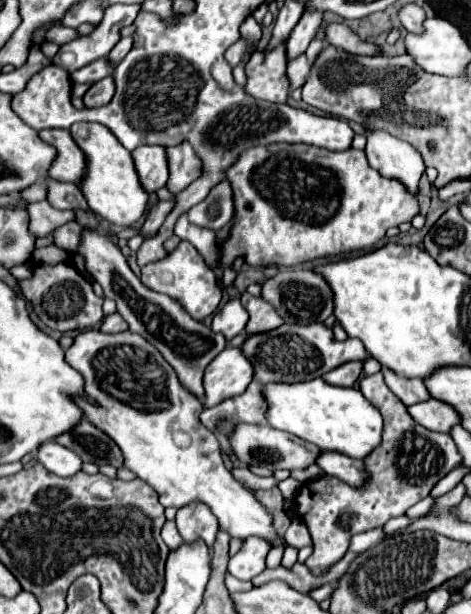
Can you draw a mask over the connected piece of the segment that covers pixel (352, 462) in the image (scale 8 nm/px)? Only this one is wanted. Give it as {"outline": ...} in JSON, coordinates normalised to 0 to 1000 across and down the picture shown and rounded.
{"outline":[[[682,735],[677,748],[669,754],[694,770],[707,774],[749,793],[762,793],[762,787],[775,783],[775,767],[766,748],[745,748],[720,735]]]}

